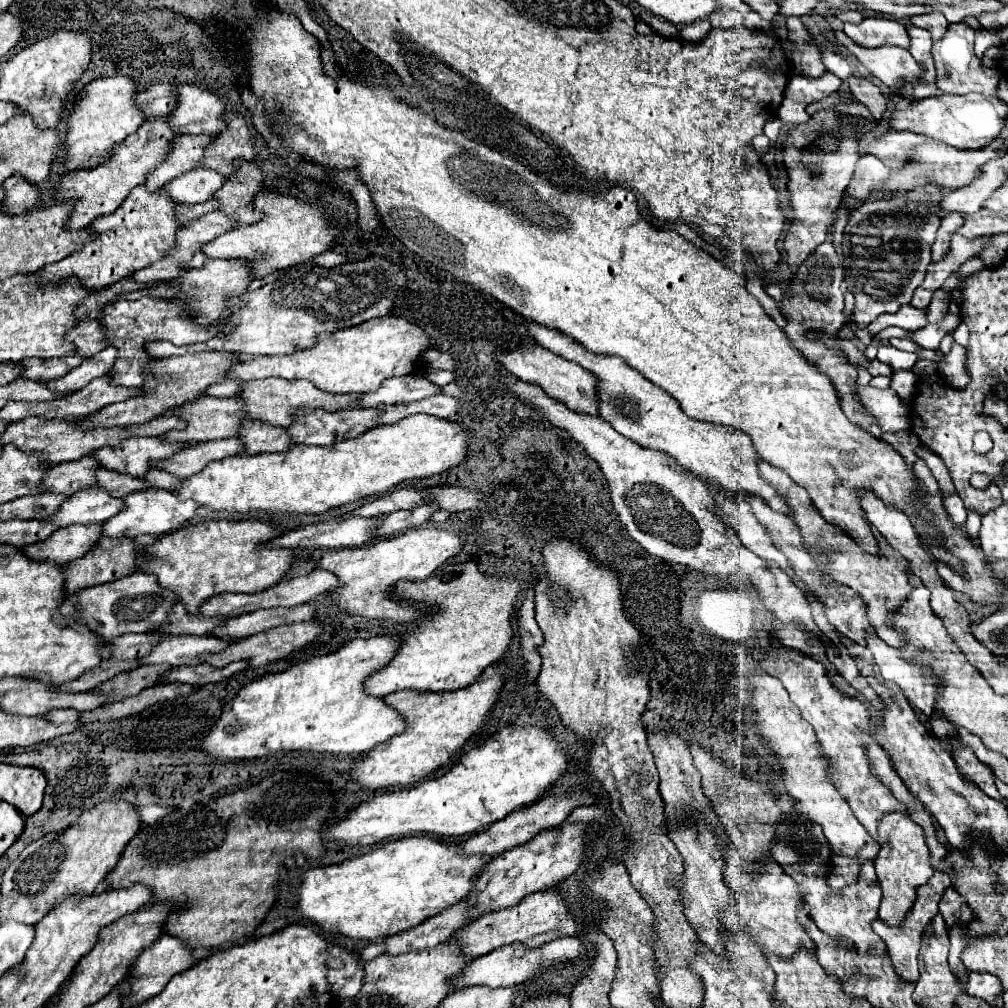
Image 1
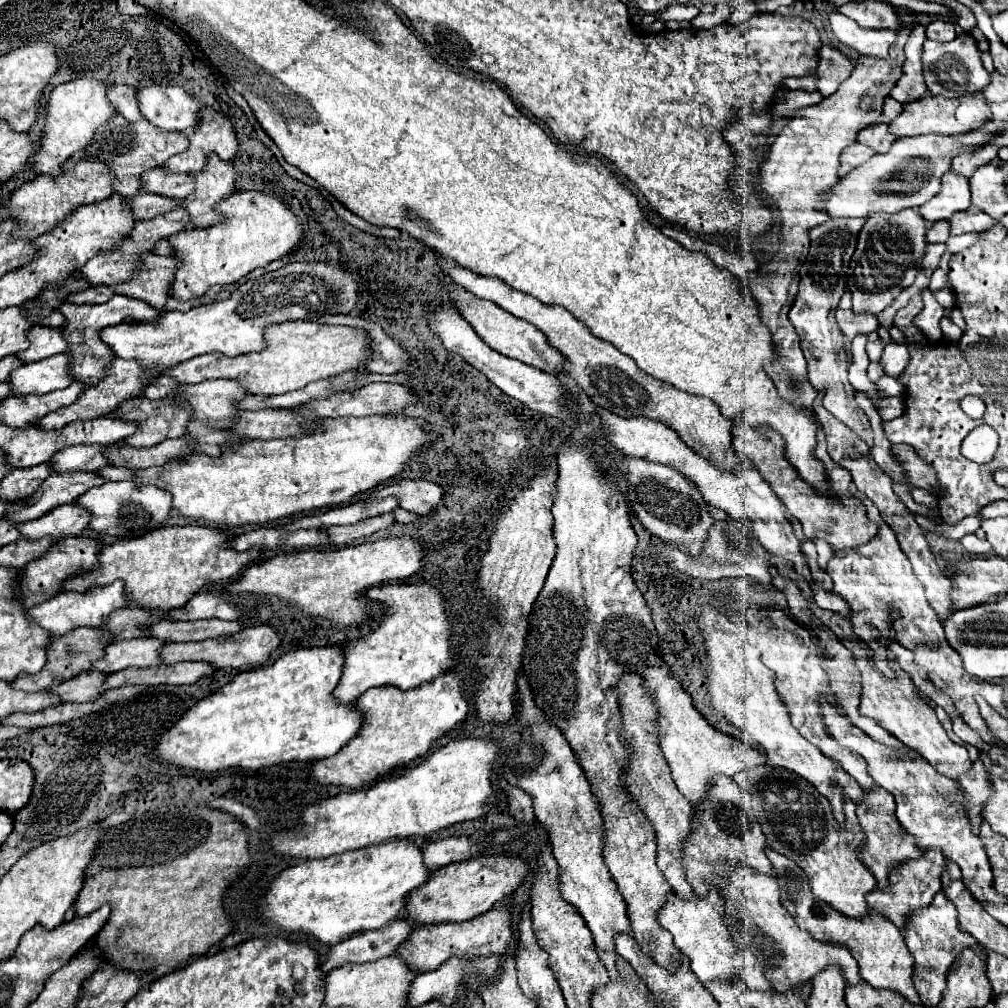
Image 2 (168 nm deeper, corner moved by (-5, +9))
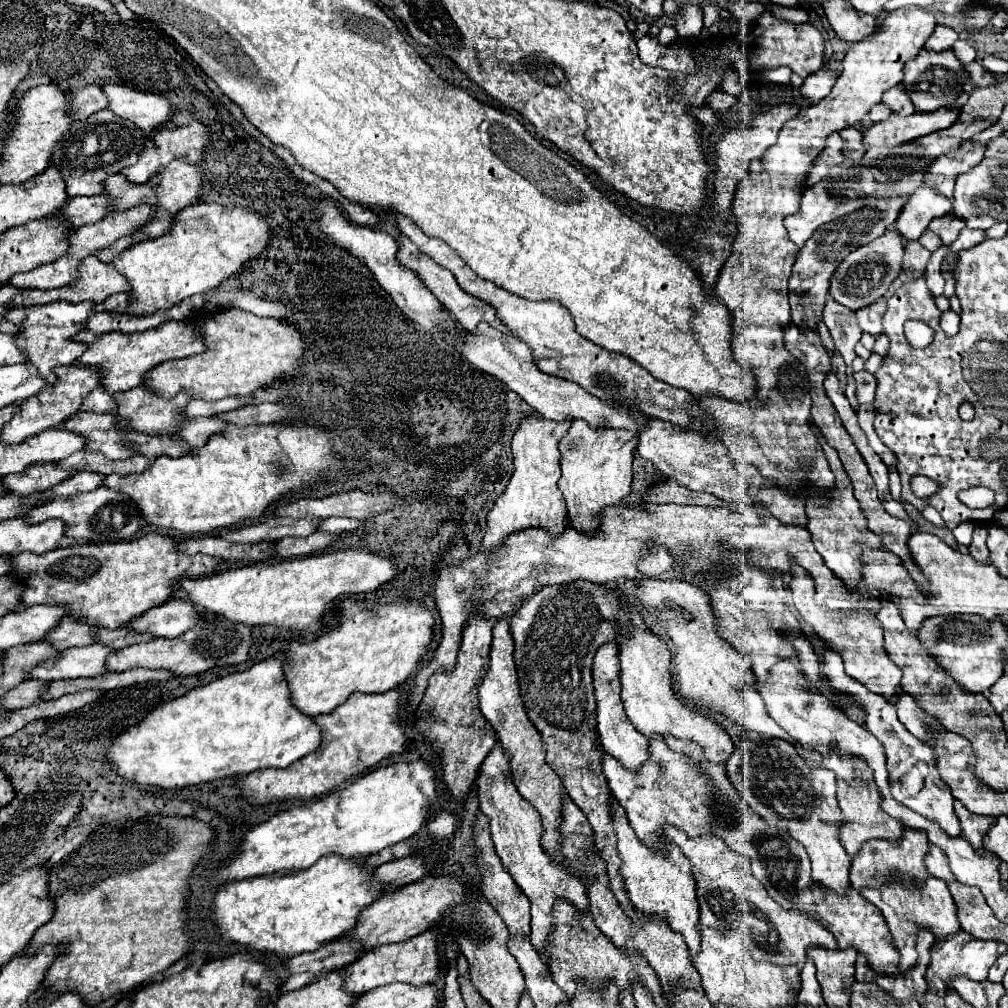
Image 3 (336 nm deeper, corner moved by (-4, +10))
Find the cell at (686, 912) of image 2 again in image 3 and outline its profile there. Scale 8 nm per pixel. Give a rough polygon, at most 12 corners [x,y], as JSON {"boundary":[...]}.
{"boundary":[[614,801],[630,901],[700,951],[692,863],[646,847]]}

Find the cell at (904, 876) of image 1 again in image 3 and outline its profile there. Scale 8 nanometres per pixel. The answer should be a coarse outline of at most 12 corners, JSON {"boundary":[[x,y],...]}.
{"boundary":[[874,787],[838,797],[850,857],[864,841],[896,843],[902,825],[880,809]]}

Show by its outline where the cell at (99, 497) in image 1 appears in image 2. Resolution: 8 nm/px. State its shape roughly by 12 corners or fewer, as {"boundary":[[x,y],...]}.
{"boundary":[[77,504],[17,526],[25,540],[79,536],[89,512]]}

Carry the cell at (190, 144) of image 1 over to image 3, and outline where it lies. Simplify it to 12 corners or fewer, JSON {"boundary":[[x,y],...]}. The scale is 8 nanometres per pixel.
{"boundary":[[110,109],[74,125],[52,153],[68,195],[104,193],[148,135]]}

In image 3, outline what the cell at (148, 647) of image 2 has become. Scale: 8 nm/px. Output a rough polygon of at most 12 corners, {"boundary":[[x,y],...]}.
{"boundary":[[94,643],[62,651],[30,671],[32,679],[78,679],[106,673],[116,649]]}

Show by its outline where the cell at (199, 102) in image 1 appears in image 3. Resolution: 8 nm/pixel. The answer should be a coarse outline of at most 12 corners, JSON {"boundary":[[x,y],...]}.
{"boundary":[[104,85],[108,109],[146,133],[168,125],[170,99],[124,85]]}

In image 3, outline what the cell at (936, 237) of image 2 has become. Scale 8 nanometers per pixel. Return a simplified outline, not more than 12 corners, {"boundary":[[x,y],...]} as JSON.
{"boundary":[[926,229],[918,241],[926,249],[936,251],[942,245],[940,237]]}

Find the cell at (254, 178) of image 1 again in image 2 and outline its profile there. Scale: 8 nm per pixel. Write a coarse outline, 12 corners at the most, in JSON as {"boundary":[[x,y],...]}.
{"boundary":[[209,154],[181,202],[195,228],[221,222],[213,206],[235,192],[231,162]]}

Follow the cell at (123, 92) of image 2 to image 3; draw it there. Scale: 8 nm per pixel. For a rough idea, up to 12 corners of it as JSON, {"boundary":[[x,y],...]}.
{"boundary":[[102,87],[70,91],[76,99],[78,119],[108,107]]}

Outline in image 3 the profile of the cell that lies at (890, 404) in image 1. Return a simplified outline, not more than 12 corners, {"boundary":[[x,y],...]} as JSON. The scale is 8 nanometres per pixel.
{"boundary":[[886,229],[830,281],[848,309],[878,301],[900,275],[904,237]]}

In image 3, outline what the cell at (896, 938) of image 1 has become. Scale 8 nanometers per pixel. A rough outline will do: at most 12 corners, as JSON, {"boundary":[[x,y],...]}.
{"boundary":[[904,829],[900,845],[868,841],[852,859],[852,887],[902,881],[922,889],[930,845]]}

